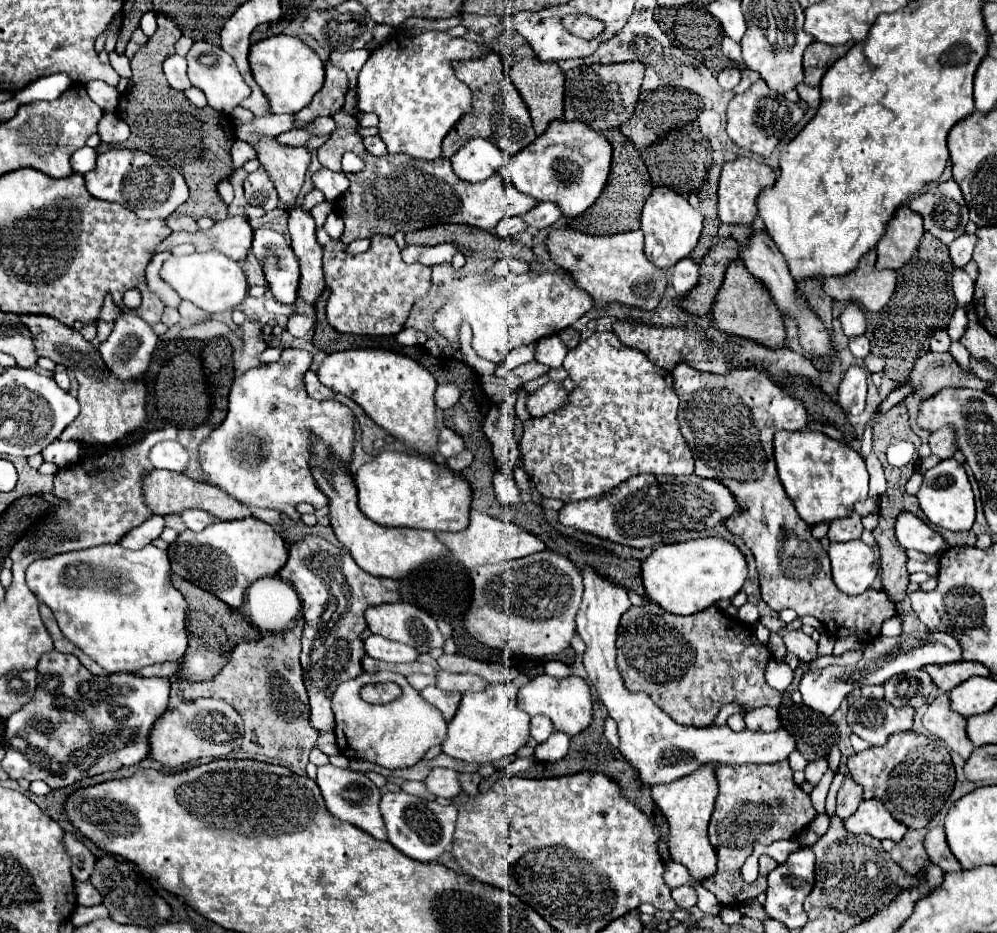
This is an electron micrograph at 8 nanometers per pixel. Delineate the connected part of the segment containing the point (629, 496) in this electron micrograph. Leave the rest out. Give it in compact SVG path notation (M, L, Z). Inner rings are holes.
M638 474L630 480L616 486L612 492L604 494L602 498L588 498L580 502L568 502L562 510L558 520L566 526L578 528L582 532L596 534L600 538L608 538L618 544L626 544L632 548L646 548L646 546L660 546L680 542L678 538L686 532L700 532L712 528L714 524L722 522L724 518L732 516L738 510L734 496L728 492L724 484L718 480L706 480L696 474L690 476L652 476L652 474Z

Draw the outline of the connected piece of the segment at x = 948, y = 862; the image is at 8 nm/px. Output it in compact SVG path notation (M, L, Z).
M932 828L926 834L924 846L928 850L928 856L934 864L938 864L944 872L962 872L960 862L956 860L956 856L952 856L952 850L946 844L946 834L942 828Z

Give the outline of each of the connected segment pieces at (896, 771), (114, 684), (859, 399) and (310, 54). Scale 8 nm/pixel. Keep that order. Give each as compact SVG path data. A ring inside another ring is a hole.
M912 730L892 734L884 746L852 754L848 758L848 770L850 776L864 788L866 800L882 800L890 806L892 816L912 830L922 830L928 826L928 822L942 810L956 782L954 764L944 742Z
M56 650L48 652L38 664L38 688L34 698L6 720L6 756L2 760L2 768L14 780L44 780L50 788L62 788L86 776L134 766L146 760L146 756L150 754L150 732L168 708L168 692L168 678L138 678L136 674L128 672L118 672L112 676L94 676L78 662L76 656L60 654ZM26 744L40 750L40 754L44 756L44 764L34 764L28 760Z
M850 366L838 388L838 404L846 414L862 414L866 406L866 370Z
M272 36L266 40L260 40L250 46L250 68L252 74L266 94L272 112L284 114L284 112L298 112L314 98L314 94L324 84L324 62L320 56L298 36Z

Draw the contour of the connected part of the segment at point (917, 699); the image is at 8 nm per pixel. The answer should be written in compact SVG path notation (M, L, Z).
M912 670L908 674L896 674L884 682L884 700L896 708L914 706L920 708L934 688L932 678L924 670Z

